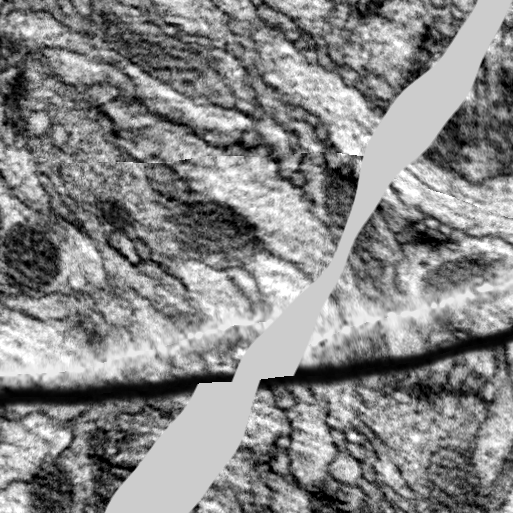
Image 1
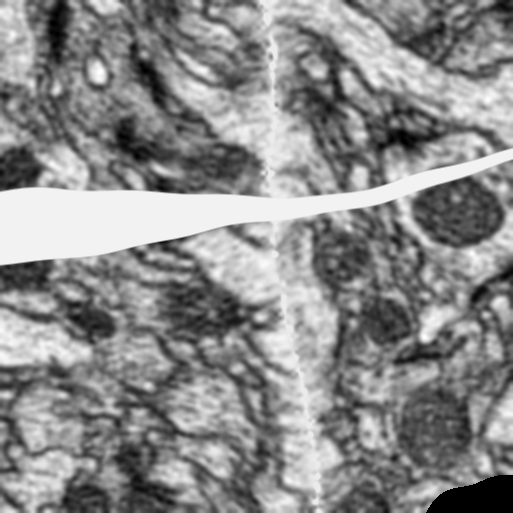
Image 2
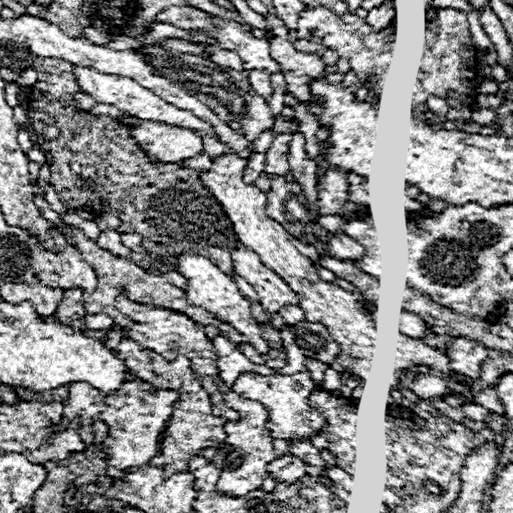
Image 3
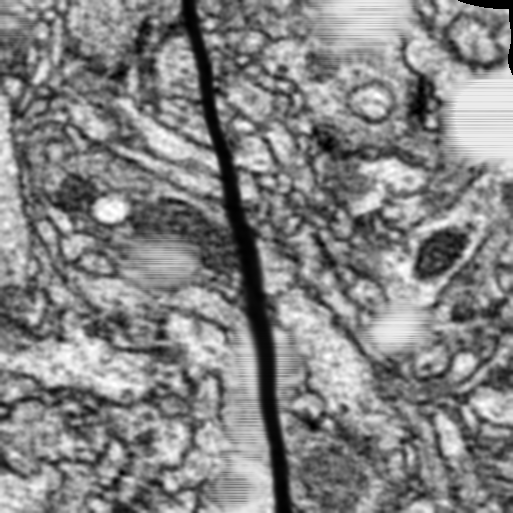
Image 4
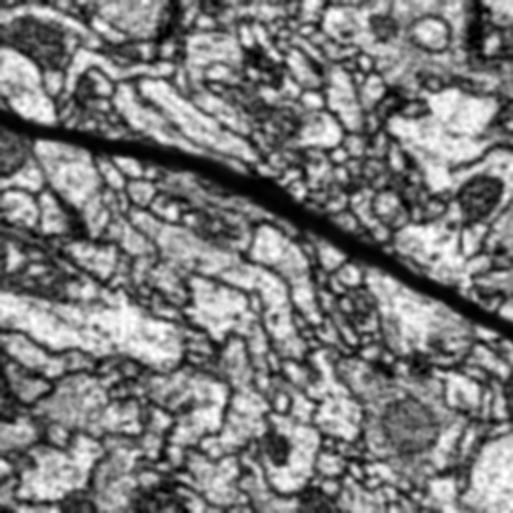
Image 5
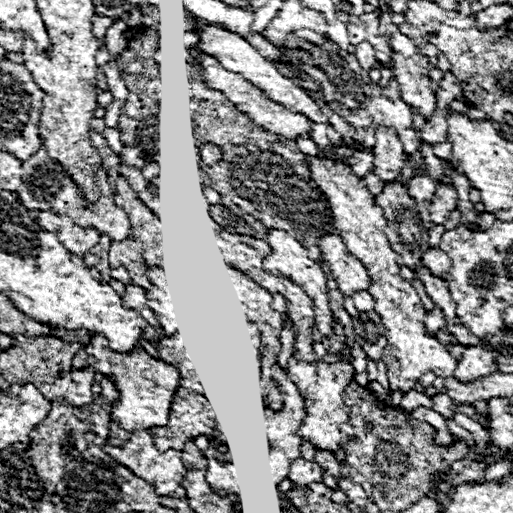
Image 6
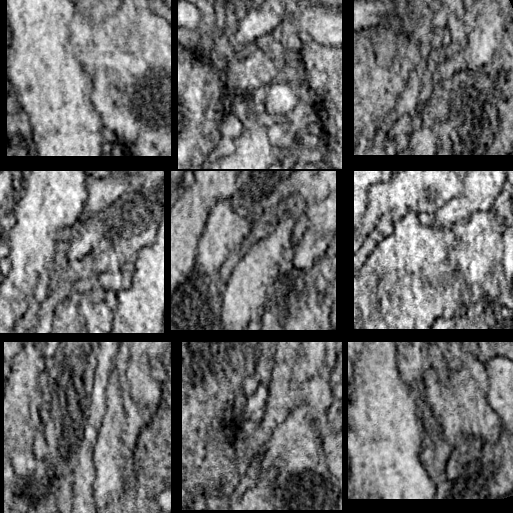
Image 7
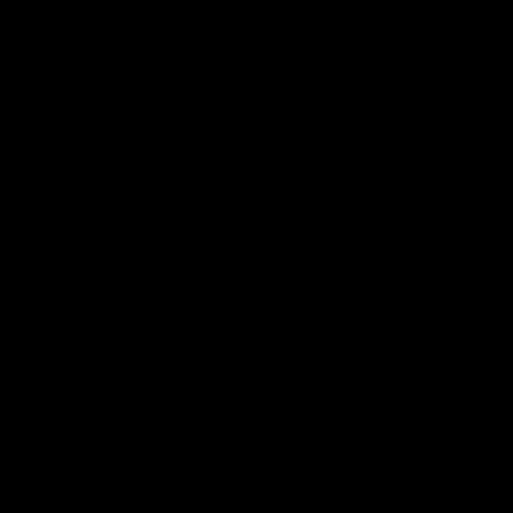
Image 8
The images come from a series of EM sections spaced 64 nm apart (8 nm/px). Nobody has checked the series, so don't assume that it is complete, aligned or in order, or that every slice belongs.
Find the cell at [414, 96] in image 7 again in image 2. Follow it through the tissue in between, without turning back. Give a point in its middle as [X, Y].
[371, 429]

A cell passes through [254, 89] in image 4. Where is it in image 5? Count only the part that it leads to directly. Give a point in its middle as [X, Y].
[303, 69]

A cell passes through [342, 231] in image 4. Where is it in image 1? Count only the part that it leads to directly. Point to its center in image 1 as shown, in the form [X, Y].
[398, 214]

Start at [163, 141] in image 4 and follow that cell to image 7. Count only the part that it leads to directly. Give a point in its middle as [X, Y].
[107, 486]

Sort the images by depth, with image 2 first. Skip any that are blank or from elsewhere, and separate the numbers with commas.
2, 1, 7, 3, 6, 5, 4

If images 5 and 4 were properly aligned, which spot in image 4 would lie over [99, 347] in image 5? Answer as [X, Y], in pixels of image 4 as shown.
[53, 377]

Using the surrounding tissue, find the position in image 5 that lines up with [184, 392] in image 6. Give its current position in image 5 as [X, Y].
[233, 391]

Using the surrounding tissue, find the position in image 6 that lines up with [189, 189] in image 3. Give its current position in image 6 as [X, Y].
[281, 164]

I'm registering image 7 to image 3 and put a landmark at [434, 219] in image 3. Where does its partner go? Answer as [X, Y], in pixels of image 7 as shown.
[124, 131]

